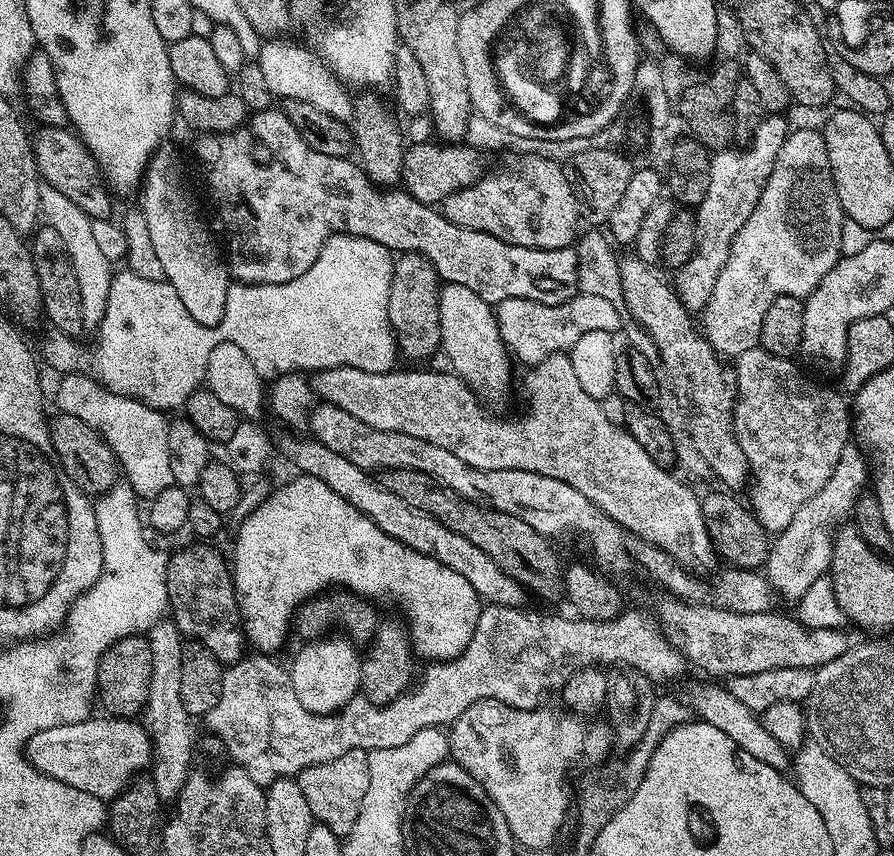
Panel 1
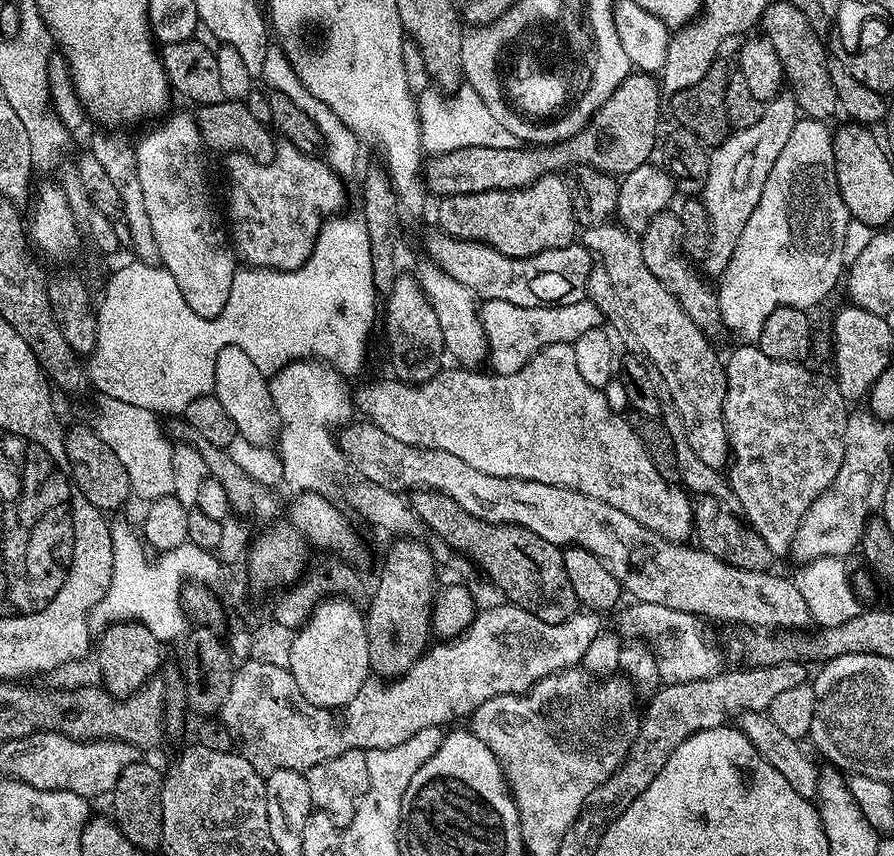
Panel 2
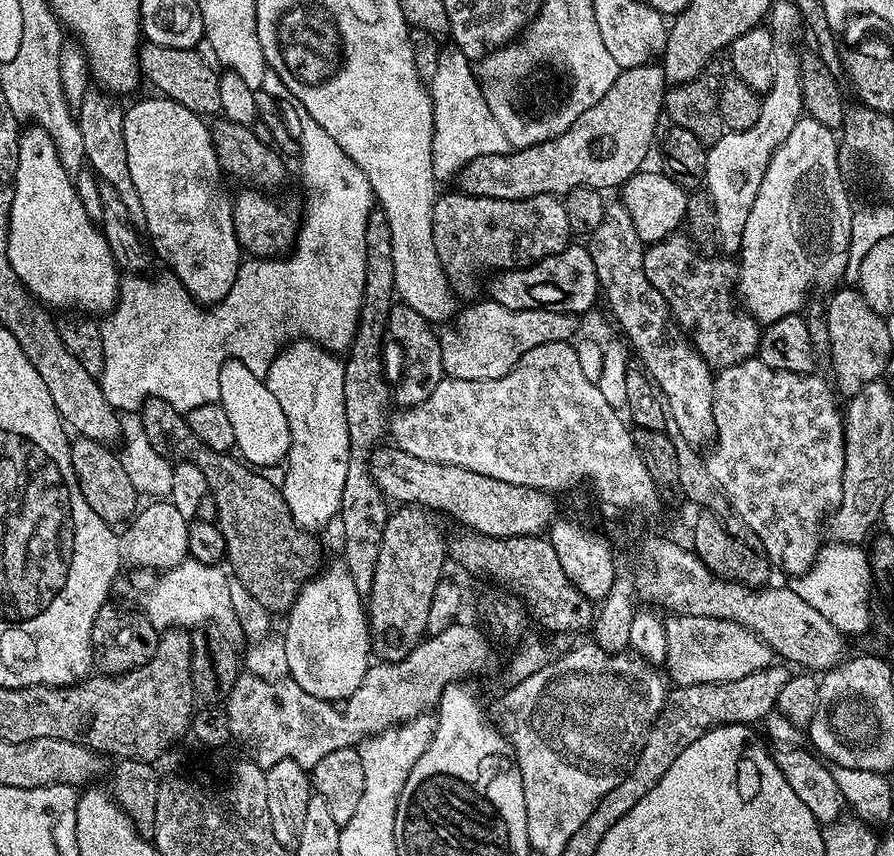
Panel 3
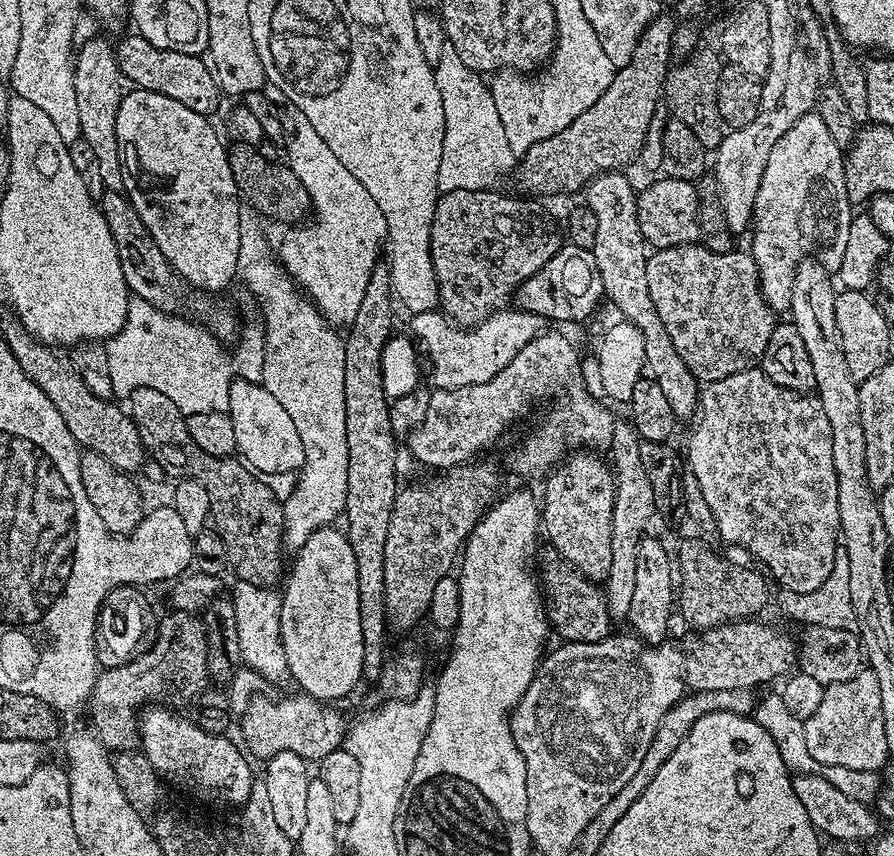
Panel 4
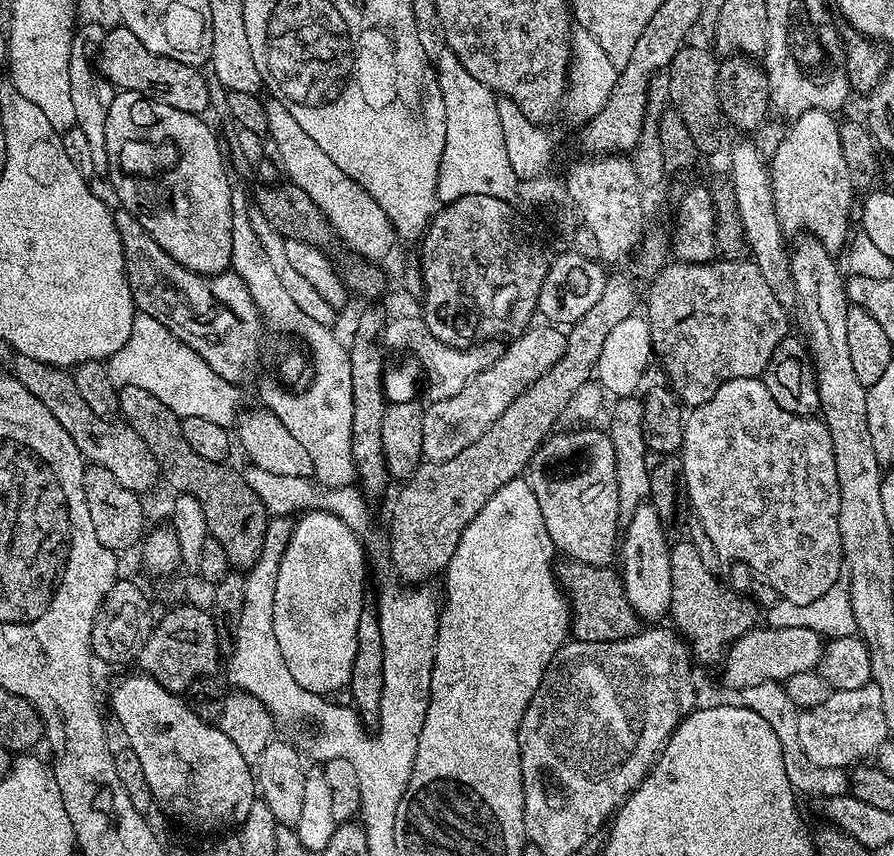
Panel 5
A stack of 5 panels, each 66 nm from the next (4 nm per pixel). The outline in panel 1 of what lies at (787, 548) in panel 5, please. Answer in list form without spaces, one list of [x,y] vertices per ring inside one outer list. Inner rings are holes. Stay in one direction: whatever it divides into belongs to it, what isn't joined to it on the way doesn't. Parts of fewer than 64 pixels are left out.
[[[759,346],[746,350],[734,360],[734,434],[738,438],[738,446],[742,446],[746,454],[750,489],[752,488],[751,510],[769,534],[786,530],[800,507],[810,502],[810,498],[814,498],[814,494],[818,494],[818,490],[822,490],[822,486],[830,482],[830,474],[834,474],[834,466],[838,466],[838,458],[842,458],[842,450],[850,443],[850,433],[854,428],[850,419],[849,401],[848,404],[844,401],[845,393],[835,392],[834,389],[811,380],[796,362],[787,356],[770,354]]]

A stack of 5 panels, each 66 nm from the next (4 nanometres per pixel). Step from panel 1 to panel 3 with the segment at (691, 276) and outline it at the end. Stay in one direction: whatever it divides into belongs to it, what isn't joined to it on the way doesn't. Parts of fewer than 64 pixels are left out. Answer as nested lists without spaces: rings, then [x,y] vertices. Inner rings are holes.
[[[792,52],[786,53],[785,56],[783,53],[776,65],[773,86],[763,93],[760,101],[758,122],[754,122],[754,126],[750,126],[750,130],[745,132],[725,131],[724,136],[708,148],[704,179],[708,197],[714,202],[714,210],[718,214],[721,253],[739,253],[742,246],[742,230],[746,230],[746,218],[750,218],[754,198],[758,198],[758,186],[762,186],[766,166],[770,166],[770,158],[776,153],[778,146],[786,142],[790,130],[794,130],[796,123],[802,119],[803,90],[804,87],[800,84],[798,56]]]

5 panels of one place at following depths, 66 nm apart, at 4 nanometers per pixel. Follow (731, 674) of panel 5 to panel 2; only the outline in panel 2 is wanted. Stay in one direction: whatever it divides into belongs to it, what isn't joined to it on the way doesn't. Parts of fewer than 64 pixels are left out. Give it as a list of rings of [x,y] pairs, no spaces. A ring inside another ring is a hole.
[[[632,602],[629,605],[620,616],[619,631],[625,637],[628,635],[628,638],[639,638],[651,648],[657,660],[660,680],[664,684],[694,682],[720,675],[725,667],[724,656],[720,653],[715,638],[708,633],[709,625],[701,617],[686,614],[682,610],[670,610],[670,606],[639,602]]]

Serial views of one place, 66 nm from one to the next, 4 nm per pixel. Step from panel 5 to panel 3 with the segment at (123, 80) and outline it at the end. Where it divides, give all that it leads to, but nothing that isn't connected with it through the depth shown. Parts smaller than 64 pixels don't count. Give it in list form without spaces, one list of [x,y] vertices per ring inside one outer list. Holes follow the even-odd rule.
[[[145,43],[140,50],[140,70],[145,81],[157,88],[161,97],[186,106],[194,114],[205,118],[219,113],[219,78],[220,72],[213,61],[196,48],[167,48],[157,44]]]

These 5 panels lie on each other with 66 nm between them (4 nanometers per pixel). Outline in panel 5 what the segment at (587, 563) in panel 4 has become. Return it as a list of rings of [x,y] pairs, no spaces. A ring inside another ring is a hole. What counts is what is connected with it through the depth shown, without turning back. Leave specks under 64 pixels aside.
[[[596,426],[578,427],[582,428],[549,435],[532,456],[526,479],[534,490],[534,498],[538,498],[557,553],[569,560],[606,568],[615,556],[617,559],[618,537],[622,532],[614,442],[607,431],[592,428]]]

